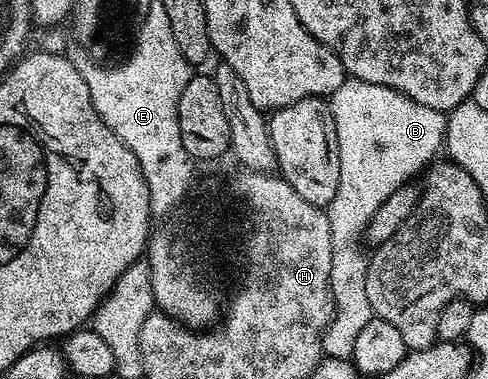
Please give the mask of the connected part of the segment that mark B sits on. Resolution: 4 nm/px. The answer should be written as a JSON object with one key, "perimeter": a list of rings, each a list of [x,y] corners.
{"perimeter":[[[347,78],[345,82],[340,86],[340,90],[336,90],[333,96],[329,97],[328,103],[330,105],[330,109],[332,110],[332,118],[336,122],[336,142],[338,143],[338,149],[340,150],[340,187],[336,190],[336,198],[332,198],[332,202],[325,209],[326,217],[328,218],[328,222],[330,223],[330,229],[332,230],[332,274],[330,275],[330,293],[334,298],[334,321],[330,324],[330,327],[326,329],[325,335],[322,336],[322,350],[323,353],[331,360],[350,360],[354,355],[354,347],[356,346],[356,334],[360,334],[360,330],[364,330],[364,326],[368,326],[368,322],[372,319],[375,319],[374,311],[372,310],[372,302],[368,302],[368,290],[366,287],[368,286],[368,252],[365,252],[362,249],[362,240],[364,244],[364,237],[367,235],[368,229],[370,227],[370,223],[372,222],[372,218],[376,214],[376,210],[380,210],[380,206],[384,206],[384,202],[388,202],[388,198],[393,192],[396,190],[400,190],[400,186],[404,186],[405,184],[411,183],[415,179],[414,175],[417,174],[418,171],[425,169],[427,165],[431,163],[435,159],[434,156],[439,151],[440,153],[444,148],[444,141],[446,139],[446,118],[447,113],[445,112],[437,112],[436,110],[432,110],[428,106],[420,106],[420,102],[416,102],[412,98],[408,98],[403,94],[403,92],[397,92],[396,90],[392,90],[388,86],[376,86],[372,82],[364,82],[363,80],[355,80],[353,78]]]}

